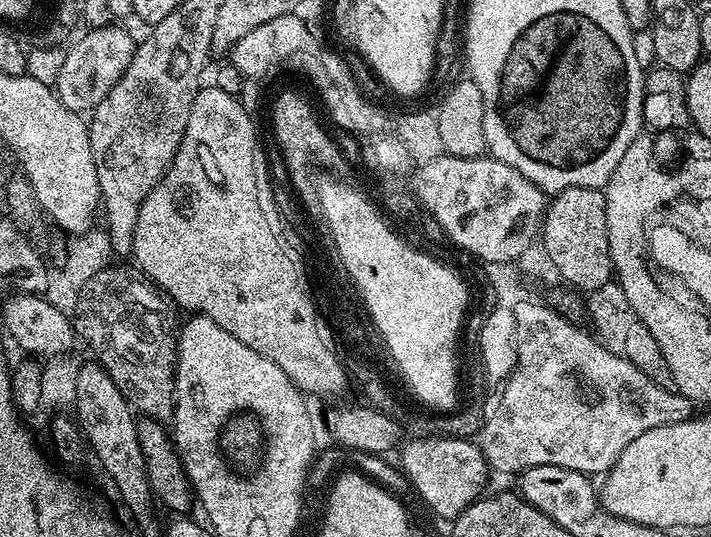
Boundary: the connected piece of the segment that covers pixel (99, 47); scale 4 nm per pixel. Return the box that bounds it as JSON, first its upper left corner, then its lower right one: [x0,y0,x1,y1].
[54,25,137,114]

